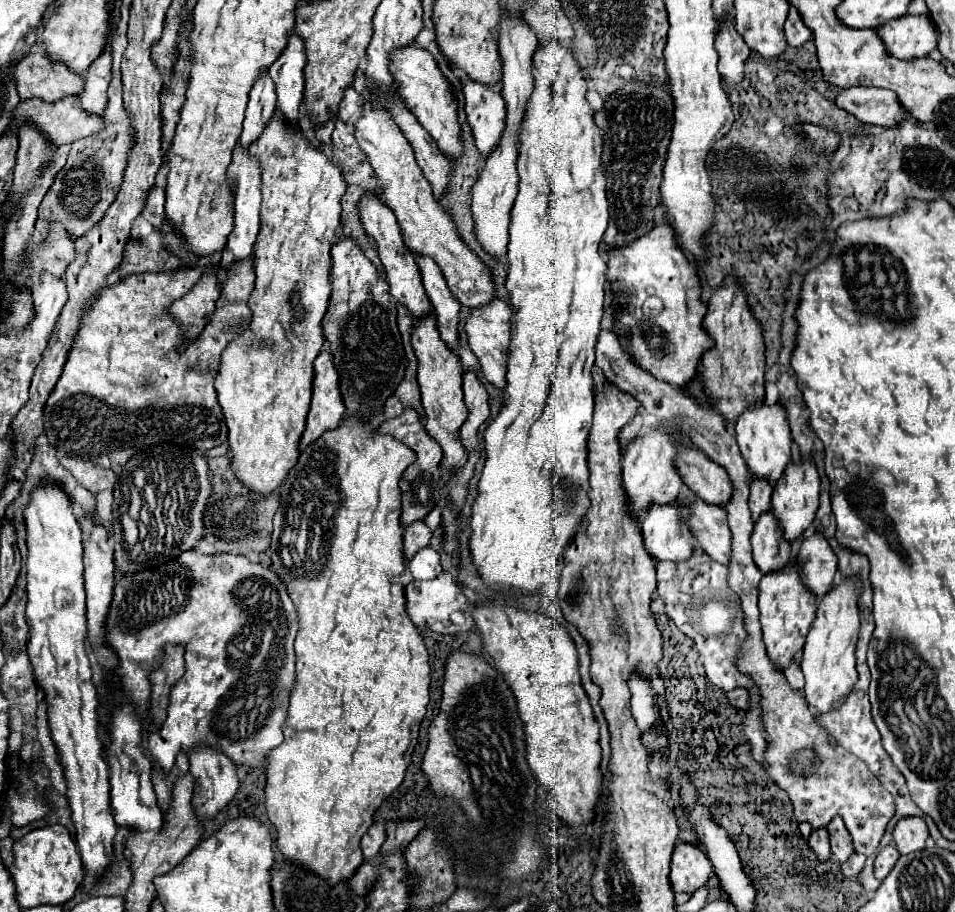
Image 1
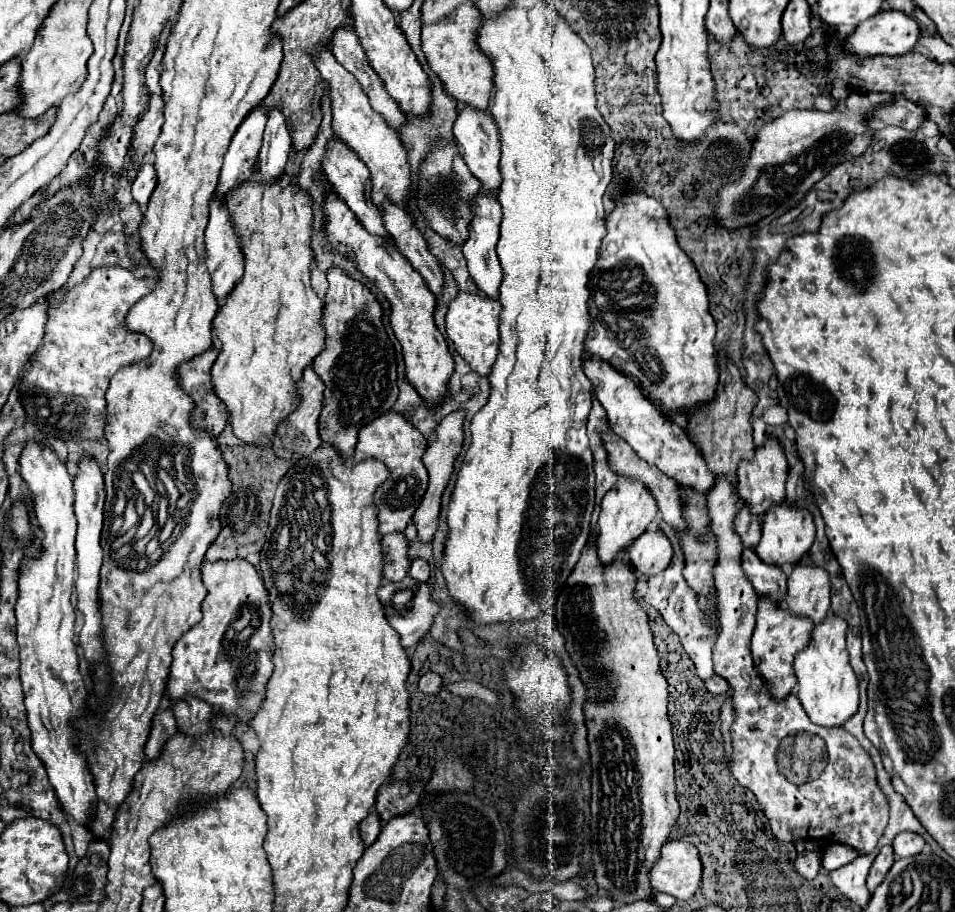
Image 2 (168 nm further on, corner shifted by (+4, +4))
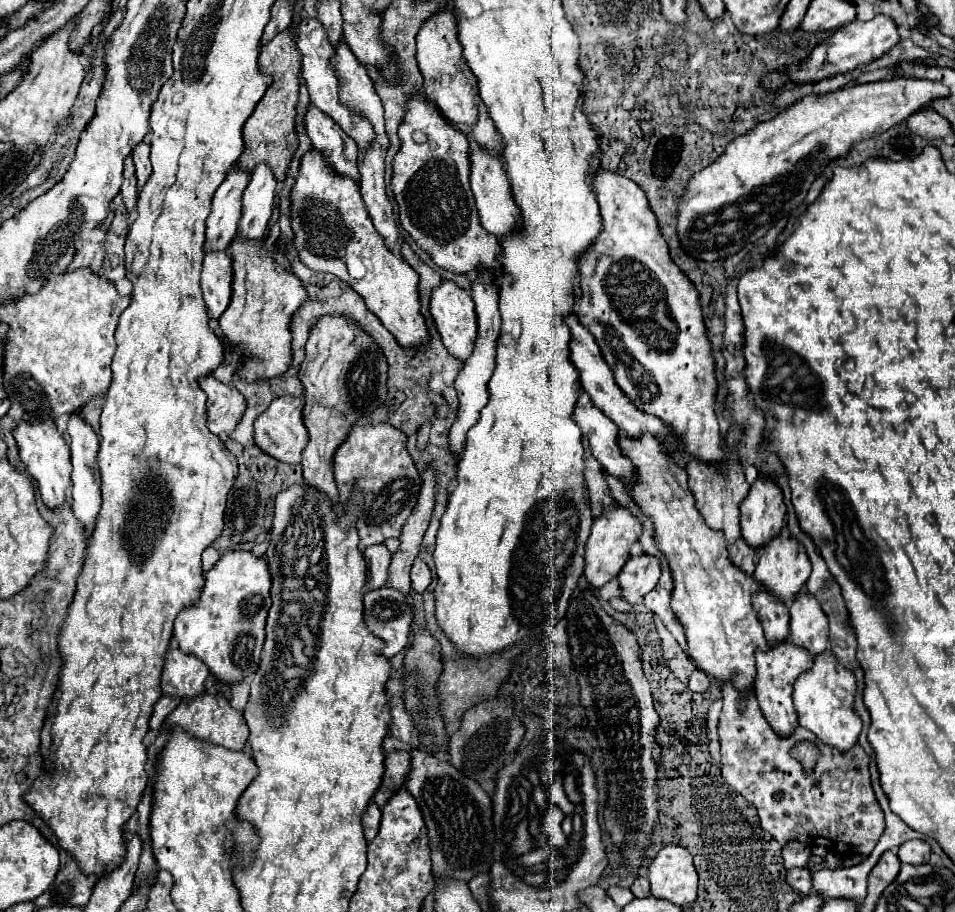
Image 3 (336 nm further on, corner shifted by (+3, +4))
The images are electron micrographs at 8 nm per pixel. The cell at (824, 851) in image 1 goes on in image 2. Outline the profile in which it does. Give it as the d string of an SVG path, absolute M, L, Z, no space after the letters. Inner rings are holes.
M803 852L795 860L795 870L805 878L813 880L821 870L821 854L819 852Z

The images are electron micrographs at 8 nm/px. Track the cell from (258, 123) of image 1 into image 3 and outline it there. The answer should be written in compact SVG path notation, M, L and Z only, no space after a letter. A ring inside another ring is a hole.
M236 160L224 182L218 186L212 198L212 212L206 220L206 244L204 250L226 250L238 234L238 222L242 214L242 194L250 182L250 174Z

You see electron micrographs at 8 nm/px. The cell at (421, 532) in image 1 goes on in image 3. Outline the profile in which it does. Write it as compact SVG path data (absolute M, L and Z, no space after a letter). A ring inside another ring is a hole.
M374 544L370 548L364 550L364 558L368 562L368 582L364 586L364 590L376 590L382 588L388 582L388 574L390 574L390 550L384 544Z

